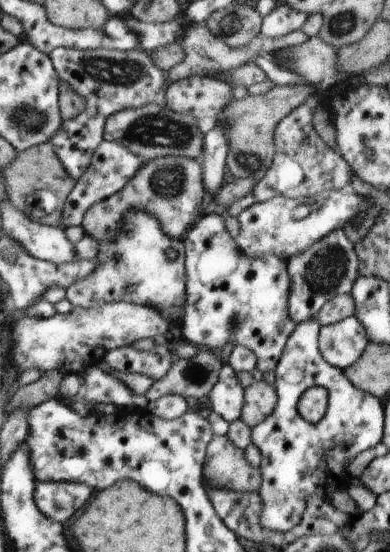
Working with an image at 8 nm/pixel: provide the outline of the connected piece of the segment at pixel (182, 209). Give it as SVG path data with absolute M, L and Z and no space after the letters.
M180 156L157 157L143 161L135 174L115 194L90 206L85 211L80 226L94 241L107 240L116 235L125 211L141 209L151 213L159 221L161 230L166 235L181 239L187 234L187 227L194 226L193 220L199 214L203 193L202 168L195 159Z

